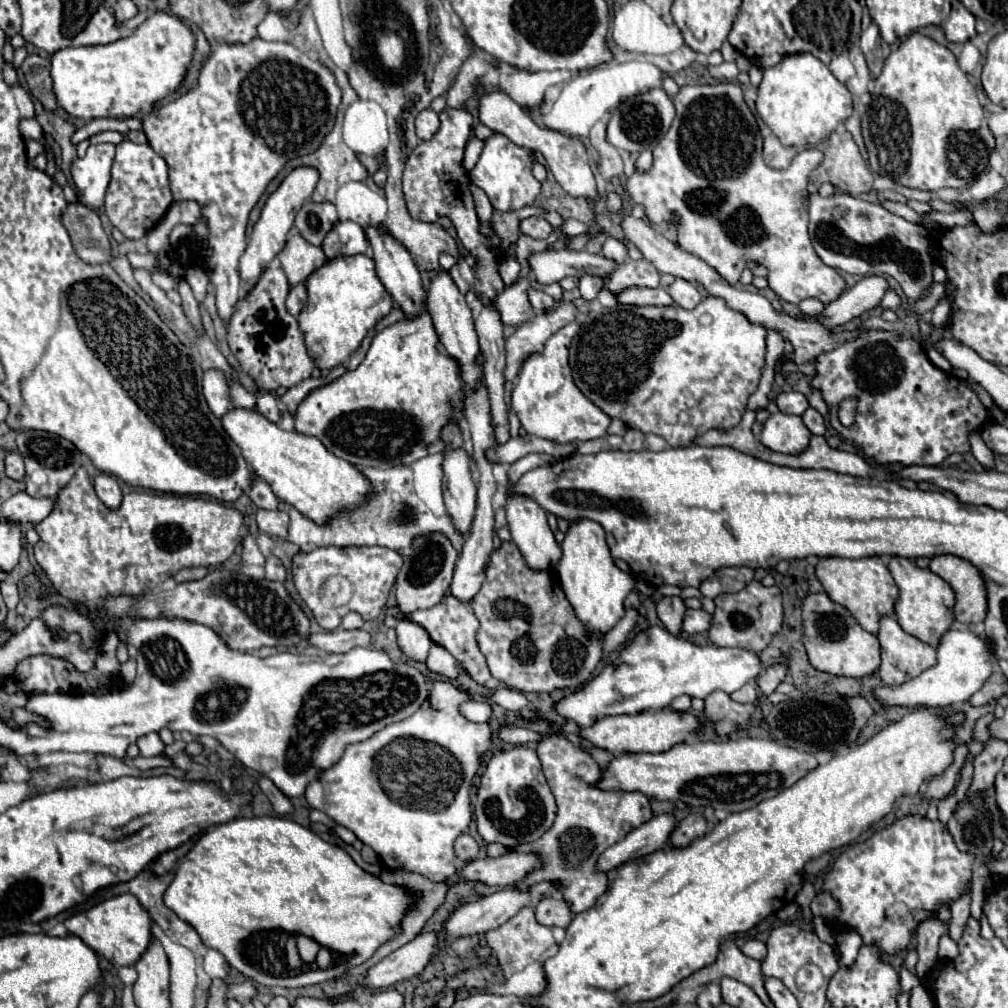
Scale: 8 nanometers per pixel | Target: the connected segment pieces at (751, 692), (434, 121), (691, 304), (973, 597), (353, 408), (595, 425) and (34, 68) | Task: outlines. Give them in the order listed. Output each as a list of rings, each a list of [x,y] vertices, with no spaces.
[[[748,683],[742,689],[738,689],[736,693],[732,693],[730,697],[734,701],[738,701],[738,703],[754,703],[754,699],[756,699],[756,687],[754,687],[754,683]]]
[[[424,109],[422,113],[416,115],[416,135],[420,139],[430,139],[440,127],[440,119],[438,113],[434,113],[432,109]]]
[[[676,279],[668,287],[668,293],[674,299],[674,303],[680,305],[680,307],[684,307],[684,309],[694,309],[702,301],[702,295],[698,293],[696,285],[692,285],[692,283],[684,281],[684,279]]]
[[[936,555],[930,559],[930,571],[954,589],[956,621],[966,625],[984,621],[988,611],[988,591],[980,571],[970,561],[956,555]]]
[[[424,311],[414,319],[398,321],[376,333],[364,361],[354,371],[346,371],[342,377],[314,389],[298,405],[294,427],[296,431],[318,437],[326,449],[332,449],[334,455],[350,461],[358,469],[382,467],[384,463],[410,465],[426,455],[444,451],[440,429],[450,419],[458,419],[462,411],[462,399],[464,393],[458,363],[444,355],[432,319],[428,311]]]
[[[572,321],[572,325],[566,325],[564,329],[556,331],[544,345],[540,353],[532,353],[524,359],[518,381],[512,389],[512,409],[518,415],[522,427],[528,431],[528,435],[560,441],[560,443],[576,443],[576,441],[588,441],[598,439],[606,433],[610,425],[610,417],[580,393],[572,381],[572,371],[568,365],[568,345],[572,337],[578,334],[580,323]]]
[[[28,55],[20,65],[32,95],[44,105],[44,109],[56,109],[56,95],[52,93],[52,77],[48,77],[48,57]]]

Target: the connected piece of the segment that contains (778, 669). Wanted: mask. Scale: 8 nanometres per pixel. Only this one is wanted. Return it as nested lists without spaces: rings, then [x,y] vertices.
[[[784,663],[770,665],[770,667],[764,669],[764,673],[760,673],[760,677],[758,677],[758,687],[762,689],[762,693],[768,695],[768,693],[772,693],[772,691],[784,681],[786,673],[788,673],[788,665],[784,665]]]

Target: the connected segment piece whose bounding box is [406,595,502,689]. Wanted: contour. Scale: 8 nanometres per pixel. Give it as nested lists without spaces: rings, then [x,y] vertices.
[[[446,595],[438,605],[434,605],[432,609],[426,609],[426,611],[414,611],[414,613],[410,613],[410,615],[406,615],[410,621],[414,621],[414,623],[418,623],[418,625],[422,625],[426,631],[428,631],[428,635],[430,635],[430,639],[434,641],[434,643],[438,643],[438,645],[442,645],[444,649],[448,649],[462,665],[464,665],[464,669],[468,671],[468,675],[476,681],[476,683],[480,683],[480,685],[484,685],[484,687],[488,687],[488,689],[498,689],[502,683],[500,681],[496,681],[492,675],[490,675],[490,669],[488,669],[488,665],[486,665],[486,657],[480,653],[480,649],[478,649],[478,643],[476,643],[476,629],[478,629],[478,619],[474,617],[474,613],[470,613],[472,609],[468,607],[468,605],[464,605],[462,601],[456,601],[456,597],[452,597],[452,595]]]

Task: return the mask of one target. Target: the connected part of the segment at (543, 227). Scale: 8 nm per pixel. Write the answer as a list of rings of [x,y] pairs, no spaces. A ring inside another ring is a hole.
[[[528,217],[528,219],[520,221],[520,231],[534,239],[548,239],[548,235],[552,233],[552,227],[542,217]]]

